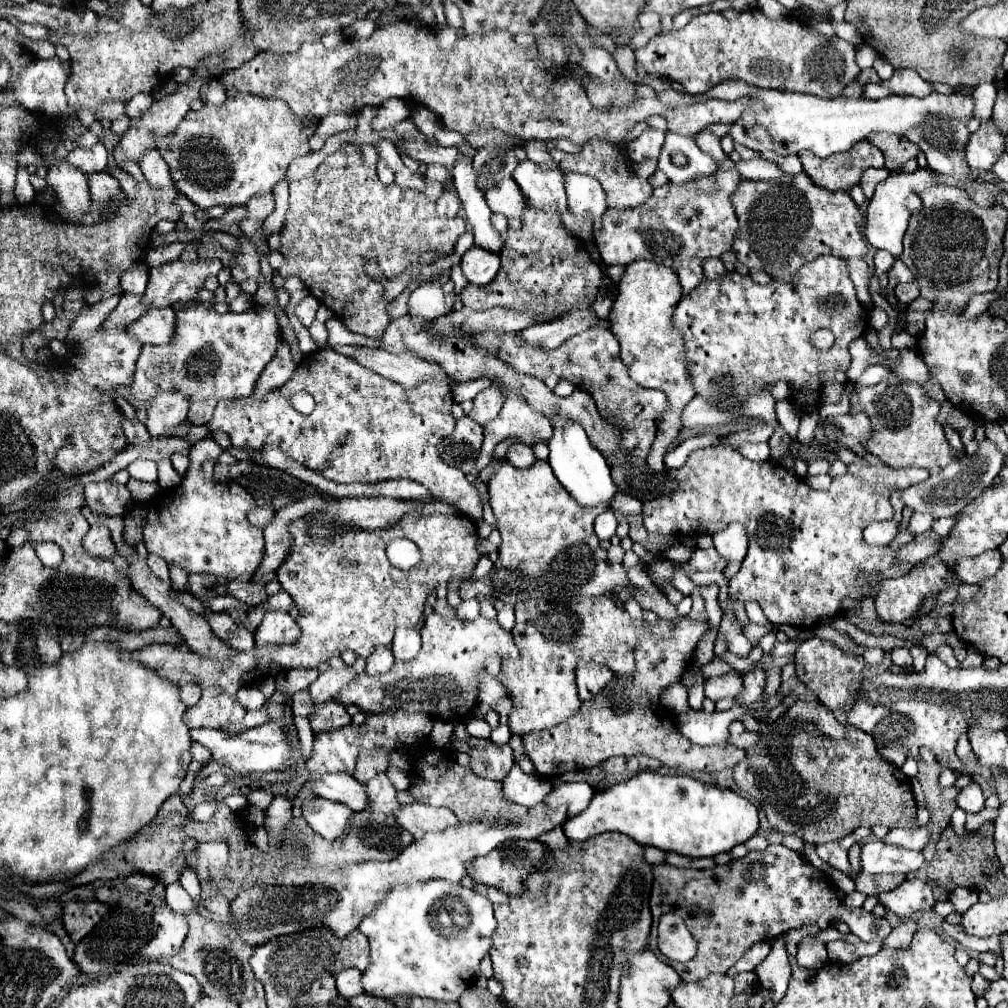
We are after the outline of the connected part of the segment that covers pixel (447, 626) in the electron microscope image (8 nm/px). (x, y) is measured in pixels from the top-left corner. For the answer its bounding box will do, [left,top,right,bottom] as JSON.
[335,612,519,724]

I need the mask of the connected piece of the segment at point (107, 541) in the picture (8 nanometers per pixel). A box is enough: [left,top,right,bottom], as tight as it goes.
[83,524,115,560]

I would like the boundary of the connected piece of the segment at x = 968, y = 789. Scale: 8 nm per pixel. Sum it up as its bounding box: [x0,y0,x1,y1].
[955,778,985,812]

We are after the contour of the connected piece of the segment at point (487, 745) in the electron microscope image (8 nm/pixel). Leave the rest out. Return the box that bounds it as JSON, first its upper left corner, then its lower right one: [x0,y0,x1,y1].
[469,742,513,782]

